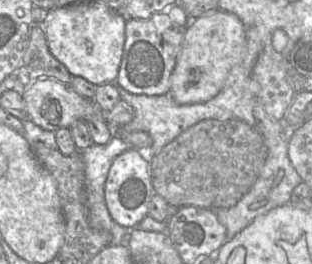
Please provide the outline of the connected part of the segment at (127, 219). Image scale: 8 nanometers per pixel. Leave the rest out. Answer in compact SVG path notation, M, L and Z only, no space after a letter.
M128 148L114 159L105 182L105 202L112 219L123 227L139 224L148 215L153 195L149 162L142 158L136 148Z

